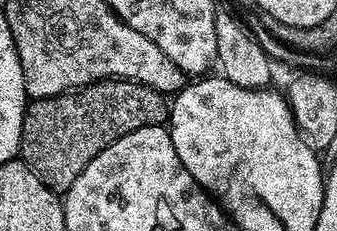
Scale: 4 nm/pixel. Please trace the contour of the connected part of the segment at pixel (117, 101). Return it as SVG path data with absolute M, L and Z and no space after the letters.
M105 79L56 97L38 97L24 110L19 156L46 184L67 191L90 159L138 127L164 125L170 113L165 94L137 81Z

